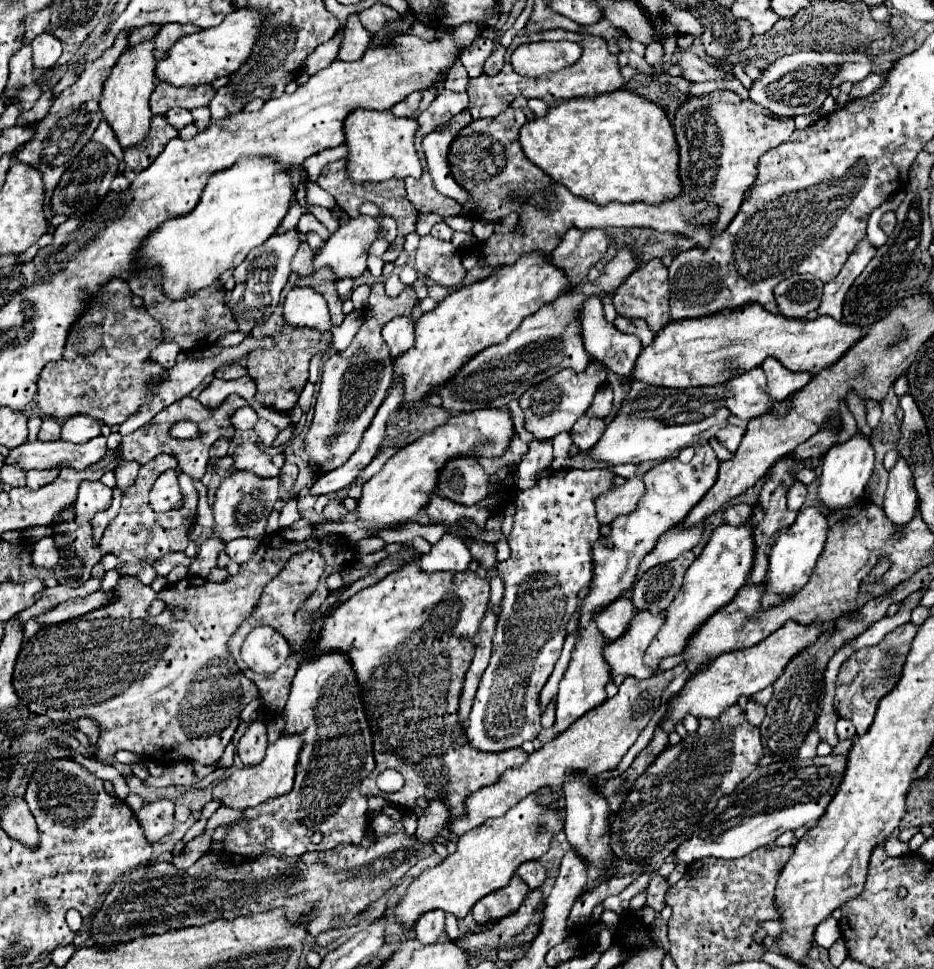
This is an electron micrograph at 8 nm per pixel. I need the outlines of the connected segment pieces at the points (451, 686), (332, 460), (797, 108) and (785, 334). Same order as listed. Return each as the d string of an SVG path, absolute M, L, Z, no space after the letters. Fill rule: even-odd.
M301 551L293 555L293 559L283 567L283 571L265 587L263 597L257 605L257 611L239 627L239 631L231 637L231 655L235 657L239 669L257 685L259 697L263 699L265 711L271 717L277 717L287 703L289 687L295 677L295 671L299 669L299 663L303 661L297 657L295 661L285 661L281 669L269 675L257 675L253 673L239 657L239 649L245 641L245 637L257 627L257 625L271 625L275 631L279 631L291 645L293 653L305 653L307 657L321 655L325 651L343 651L347 659L351 659L351 665L355 667L355 677L359 679L359 695L363 695L363 709L367 711L367 719L371 723L373 733L373 753L375 753L375 771L363 781L361 793L363 795L381 795L387 801L393 801L401 805L401 809L409 811L415 807L417 797L425 799L445 799L445 803L451 807L451 817L457 817L463 811L463 801L473 791L479 791L485 785L493 785L501 773L509 767L519 767L527 759L527 753L517 747L511 751L499 751L499 753L485 753L475 751L467 743L467 735L463 727L459 725L459 699L461 689L465 681L465 673L473 661L475 645L471 639L479 629L479 623L483 619L483 613L487 611L489 603L489 581L481 579L475 571L463 571L463 573L425 573L417 563L407 563L399 571L393 571L379 583L351 595L345 603L341 603L337 609L331 611L327 617L327 623L321 625L319 637L315 643L309 641L309 635L313 633L314 613L305 614L301 611L303 602L317 588L324 572L326 563L319 551ZM385 769L397 769L405 785L397 793L383 793L375 785L375 777Z
M383 283L371 287L369 303L365 307L363 325L353 337L351 345L345 351L333 353L325 365L321 375L321 391L315 403L315 419L305 435L305 451L317 463L317 467L327 473L335 467L341 467L359 447L363 431L371 425L379 403L387 397L387 389L393 383L393 363L387 343L381 337L381 329L389 319L397 315L409 315L417 303L417 295L413 289L403 291L399 297L389 297L385 293Z
M801 51L787 57L781 57L765 67L759 79L753 81L749 89L749 99L757 105L763 105L775 115L797 117L797 115L811 115L817 111L829 89L839 87L843 81L857 83L871 73L871 57L865 53L817 53L817 51Z
M743 305L735 311L719 311L703 319L671 321L655 333L655 339L645 347L635 363L635 371L625 377L629 381L643 381L655 387L707 387L731 379L731 375L747 373L767 357L775 357L789 371L807 371L817 375L841 359L865 335L863 327L835 321L829 315L817 319L787 319L769 313L761 305Z

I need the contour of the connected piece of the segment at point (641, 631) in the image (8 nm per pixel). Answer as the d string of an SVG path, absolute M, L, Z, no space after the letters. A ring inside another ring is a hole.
M637 611L637 615L633 617L627 633L621 639L617 639L617 641L613 641L605 647L605 659L611 665L611 675L633 675L633 677L639 677L639 679L651 677L653 671L647 669L647 665L643 663L643 655L645 655L645 649L649 647L649 643L653 641L653 637L657 635L661 625L663 625L663 613L653 615L649 611Z

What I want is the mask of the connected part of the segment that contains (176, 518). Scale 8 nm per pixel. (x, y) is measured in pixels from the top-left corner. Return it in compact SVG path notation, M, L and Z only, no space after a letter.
M165 453L157 455L149 463L141 465L135 483L123 493L123 501L121 501L121 509L119 509L117 517L107 525L103 539L99 543L105 553L113 553L115 557L119 557L123 561L123 565L117 569L121 575L135 575L145 585L151 585L153 579L157 577L157 573L151 567L151 563L147 563L143 559L157 559L171 551L185 551L185 547L189 543L189 529L195 525L195 515L197 515L199 495L193 485L193 479L187 475L179 475L179 485L185 493L185 503L181 509L167 511L167 513L155 513L151 509L147 495L149 495L155 479L161 473L165 473L167 469L177 469L177 459L173 455L165 455Z

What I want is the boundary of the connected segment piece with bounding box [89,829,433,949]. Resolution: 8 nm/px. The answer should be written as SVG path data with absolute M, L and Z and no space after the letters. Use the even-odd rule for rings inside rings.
M403 829L383 835L375 839L369 847L363 845L339 845L331 851L319 851L319 853L305 853L299 859L291 859L291 865L287 861L265 855L259 859L249 859L249 863L243 863L243 871L237 873L235 865L233 871L229 867L229 859L233 853L229 851L215 851L203 855L193 867L189 869L177 869L173 863L149 863L139 865L127 875L123 875L119 881L115 881L105 895L101 907L91 917L91 939L97 947L113 947L119 943L129 943L143 935L161 935L173 929L183 929L191 925L205 925L215 919L235 919L239 915L255 915L261 911L283 907L287 911L287 917L291 921L299 921L305 917L309 921L309 933L315 937L323 931L337 929L349 919L353 919L357 913L361 913L369 903L383 897L417 861L433 855L431 843L419 843L417 835L407 835Z

